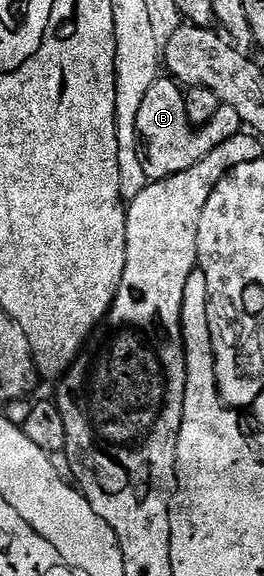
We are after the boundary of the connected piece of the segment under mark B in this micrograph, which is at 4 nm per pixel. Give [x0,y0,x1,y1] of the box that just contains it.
[136,78,242,181]

